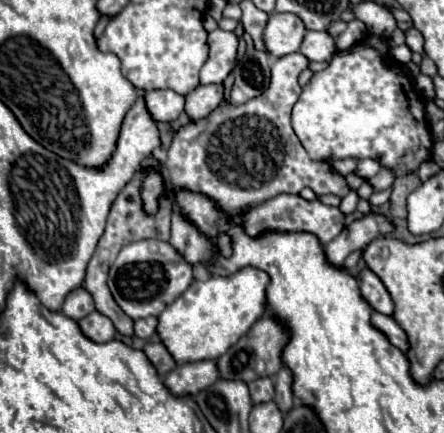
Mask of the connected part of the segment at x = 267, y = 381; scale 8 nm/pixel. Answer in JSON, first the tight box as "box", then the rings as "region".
{"box":[249,378,275,404],"region":[[[257,378],[257,380],[249,382],[249,392],[251,392],[251,400],[255,404],[269,402],[269,400],[273,400],[273,394],[275,394],[271,378]]]}

